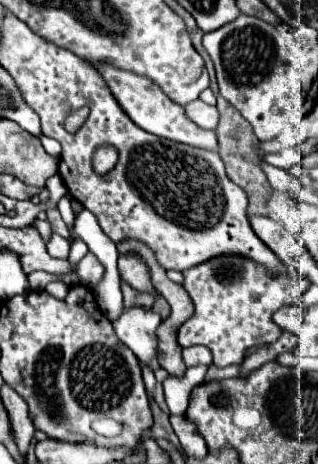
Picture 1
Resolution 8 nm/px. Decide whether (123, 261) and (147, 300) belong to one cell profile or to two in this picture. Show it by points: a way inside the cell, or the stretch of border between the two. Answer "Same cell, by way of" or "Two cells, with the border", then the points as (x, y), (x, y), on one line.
Two cells, with the border (121, 281), (128, 283), (132, 288), (135, 288), (140, 292), (153, 293), (155, 297)

